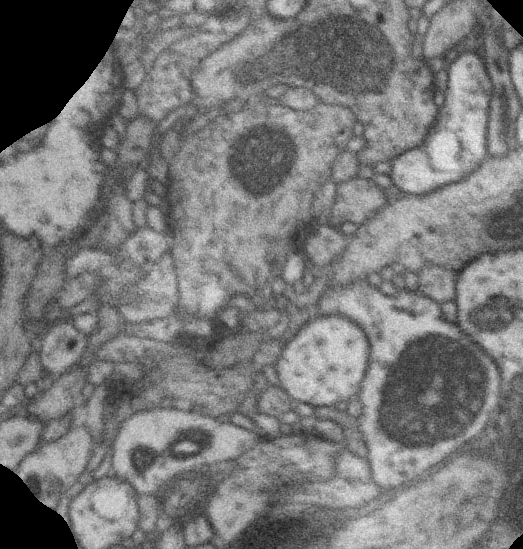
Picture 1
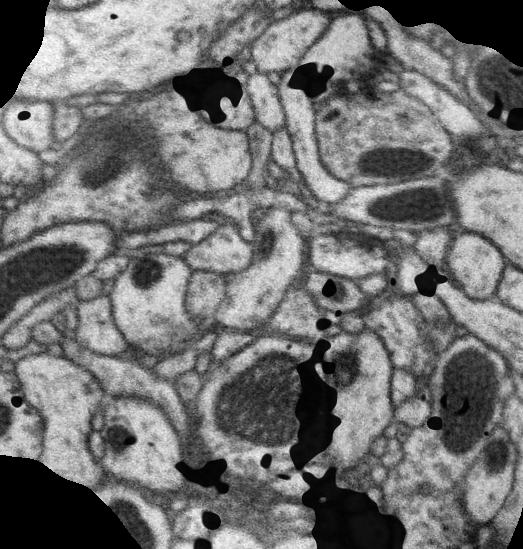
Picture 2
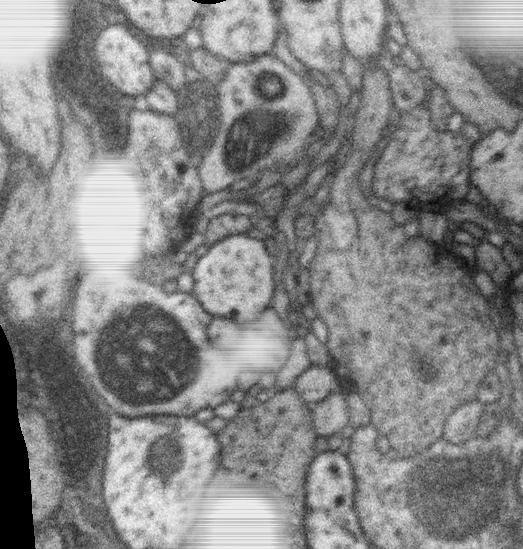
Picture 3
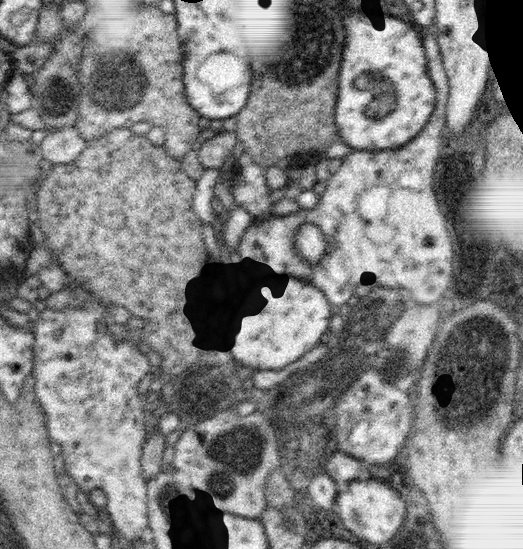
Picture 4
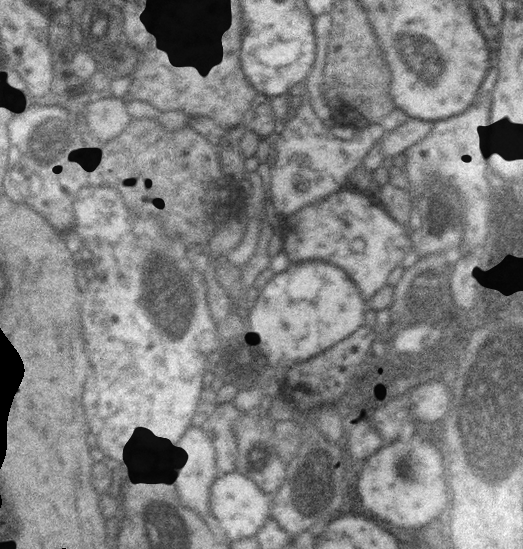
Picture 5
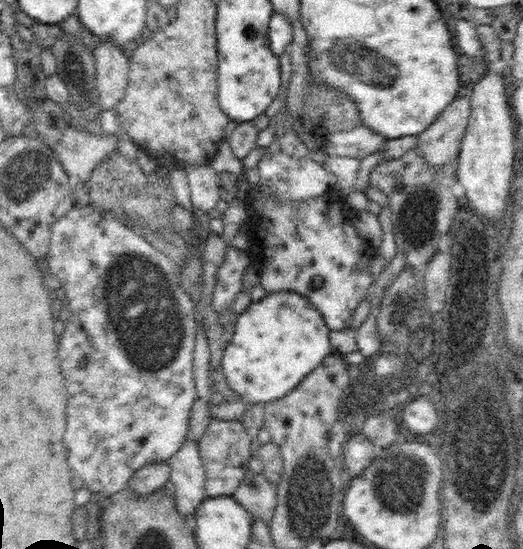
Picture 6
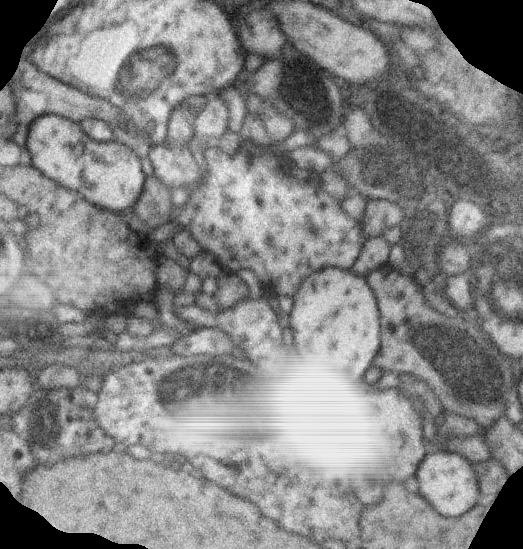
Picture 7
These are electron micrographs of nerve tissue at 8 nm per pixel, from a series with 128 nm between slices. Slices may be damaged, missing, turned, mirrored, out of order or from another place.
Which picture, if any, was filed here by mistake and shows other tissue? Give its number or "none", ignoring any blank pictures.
2

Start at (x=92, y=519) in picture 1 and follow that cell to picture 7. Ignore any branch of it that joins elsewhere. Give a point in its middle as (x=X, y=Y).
(x=447, y=480)

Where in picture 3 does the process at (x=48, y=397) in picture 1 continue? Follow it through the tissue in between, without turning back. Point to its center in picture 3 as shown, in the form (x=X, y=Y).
(x=420, y=336)

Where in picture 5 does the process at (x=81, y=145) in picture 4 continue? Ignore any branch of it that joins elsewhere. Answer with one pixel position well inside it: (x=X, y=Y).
(x=108, y=116)

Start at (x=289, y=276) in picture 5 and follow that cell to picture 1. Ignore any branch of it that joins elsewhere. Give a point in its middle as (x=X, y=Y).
(x=322, y=367)

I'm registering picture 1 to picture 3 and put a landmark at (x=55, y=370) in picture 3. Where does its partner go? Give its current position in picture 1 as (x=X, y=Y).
(x=501, y=447)

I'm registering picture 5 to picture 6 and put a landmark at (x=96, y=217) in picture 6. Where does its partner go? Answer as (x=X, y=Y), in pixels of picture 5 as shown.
(x=116, y=184)

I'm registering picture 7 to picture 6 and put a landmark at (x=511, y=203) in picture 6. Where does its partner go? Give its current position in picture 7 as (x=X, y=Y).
(x=366, y=34)

